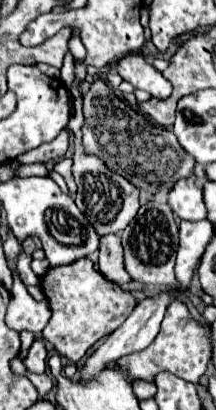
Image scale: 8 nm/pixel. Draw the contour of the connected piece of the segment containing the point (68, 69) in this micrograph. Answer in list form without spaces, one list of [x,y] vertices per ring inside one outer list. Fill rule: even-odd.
[[[68,53],[66,55],[66,61],[64,61],[63,66],[60,69],[60,80],[64,85],[69,86],[74,81],[74,59],[73,56]]]

